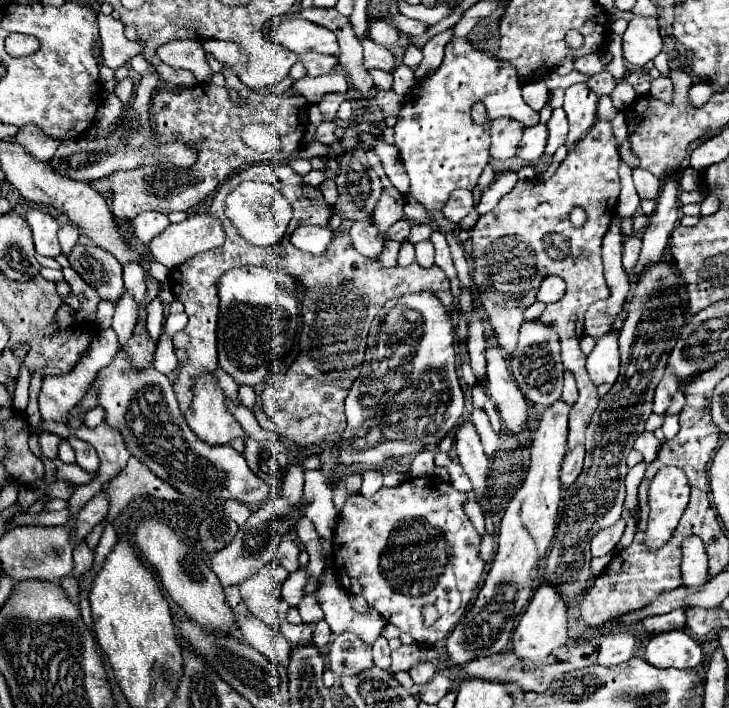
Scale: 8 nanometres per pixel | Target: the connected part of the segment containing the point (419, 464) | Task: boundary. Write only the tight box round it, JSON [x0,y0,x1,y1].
[410,450,434,478]

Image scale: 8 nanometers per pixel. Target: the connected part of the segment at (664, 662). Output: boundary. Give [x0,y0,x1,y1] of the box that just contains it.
[644,630,702,668]

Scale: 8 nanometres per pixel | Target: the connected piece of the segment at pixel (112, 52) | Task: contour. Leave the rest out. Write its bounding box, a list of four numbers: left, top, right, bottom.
[98,12,143,70]

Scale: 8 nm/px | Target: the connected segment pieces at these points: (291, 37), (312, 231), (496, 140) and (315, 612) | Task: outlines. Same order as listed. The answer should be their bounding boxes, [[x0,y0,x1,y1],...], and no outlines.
[[276,16,338,54],[290,225,334,254],[490,118,525,158],[298,592,324,624]]

